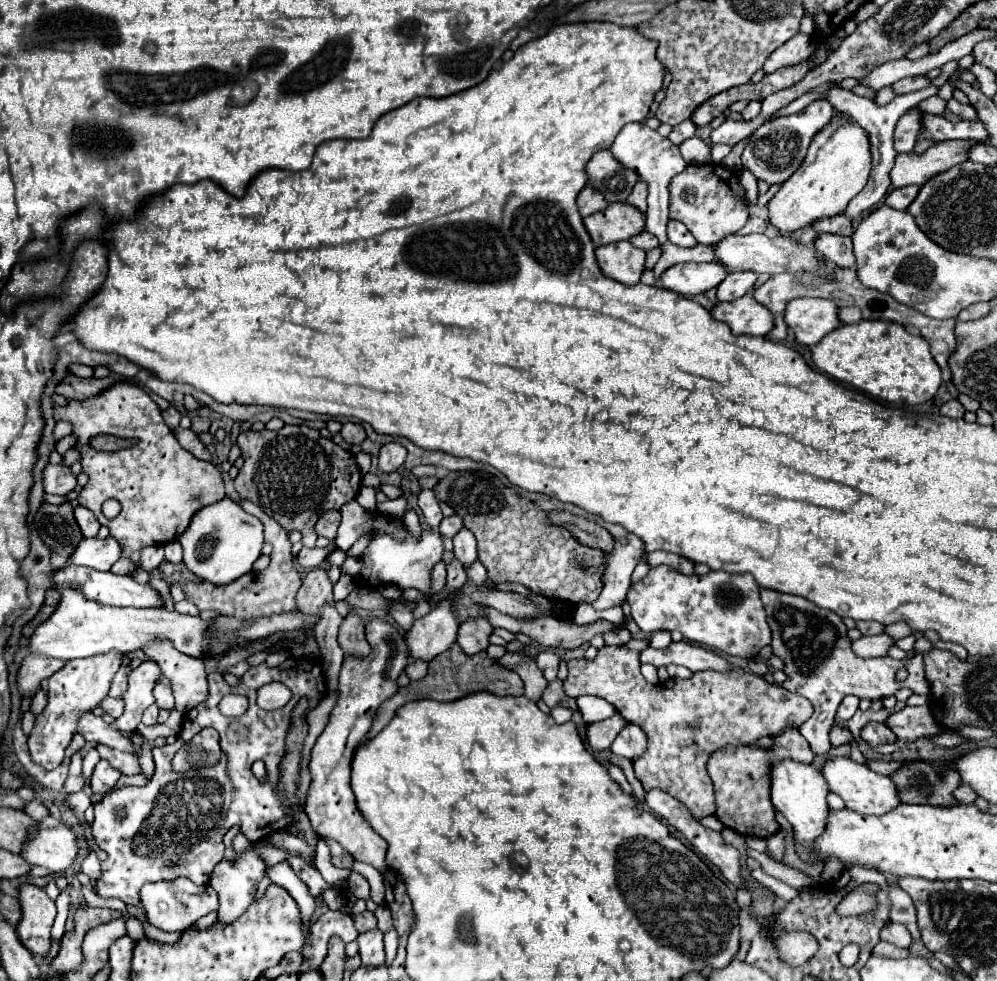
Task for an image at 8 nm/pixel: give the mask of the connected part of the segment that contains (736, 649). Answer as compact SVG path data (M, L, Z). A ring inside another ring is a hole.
M659 565L629 589L627 601L633 621L645 633L661 629L681 631L683 637L693 643L743 659L755 657L771 643L771 629L761 603L759 585L749 573L733 575L727 571L709 571L705 577L687 577L667 565Z

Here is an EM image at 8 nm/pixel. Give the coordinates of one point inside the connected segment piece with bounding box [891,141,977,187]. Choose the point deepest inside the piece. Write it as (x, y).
(909, 170)

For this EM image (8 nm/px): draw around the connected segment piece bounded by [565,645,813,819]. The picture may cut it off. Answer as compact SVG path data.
M601 647L595 659L569 659L567 669L569 677L565 681L565 693L573 699L581 695L595 695L609 701L617 713L627 722L639 725L647 735L647 751L633 759L633 769L637 779L645 789L661 789L681 801L693 817L701 819L705 815L715 813L715 795L713 783L707 775L707 759L727 745L751 745L761 737L777 737L785 729L799 729L811 715L811 707L807 699L785 691L779 685L767 683L763 677L753 675L751 671L743 671L741 667L733 667L725 673L721 671L697 671L689 679L667 679L665 683L651 685L643 679L639 671L639 651L631 651L627 647Z

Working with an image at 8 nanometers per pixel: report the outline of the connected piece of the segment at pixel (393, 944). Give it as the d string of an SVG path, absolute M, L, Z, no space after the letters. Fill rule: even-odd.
M389 929L385 933L385 955L387 955L387 963L391 963L395 959L397 953L397 931Z

